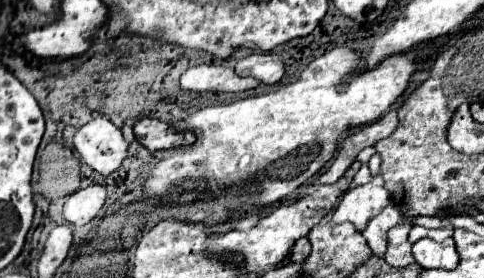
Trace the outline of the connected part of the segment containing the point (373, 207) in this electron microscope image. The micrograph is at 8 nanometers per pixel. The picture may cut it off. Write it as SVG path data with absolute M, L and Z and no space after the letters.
M382 173L372 175L366 185L356 185L354 189L348 189L344 197L340 199L332 221L344 223L350 221L356 231L364 231L368 221L380 213L384 205L390 203L390 195L384 187Z

